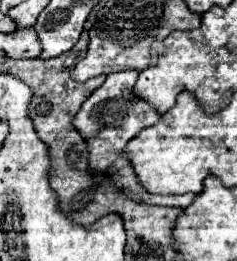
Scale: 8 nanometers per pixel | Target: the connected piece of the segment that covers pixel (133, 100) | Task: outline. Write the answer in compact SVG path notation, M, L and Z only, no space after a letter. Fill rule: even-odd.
M120 70L114 72L106 78L106 82L94 90L94 94L82 104L80 112L74 118L74 126L76 130L86 138L88 148L90 148L90 170L98 170L98 172L108 172L112 174L114 182L124 188L126 194L130 194L134 200L142 200L148 204L156 204L156 206L180 206L186 208L190 206L190 202L194 202L196 194L182 194L182 196L154 196L150 192L144 190L142 184L138 184L138 176L134 174L134 168L128 160L128 154L124 154L126 144L146 126L156 124L162 116L158 114L158 110L154 110L154 106L150 106L150 102L136 98L134 94L134 84L138 80L138 70Z

